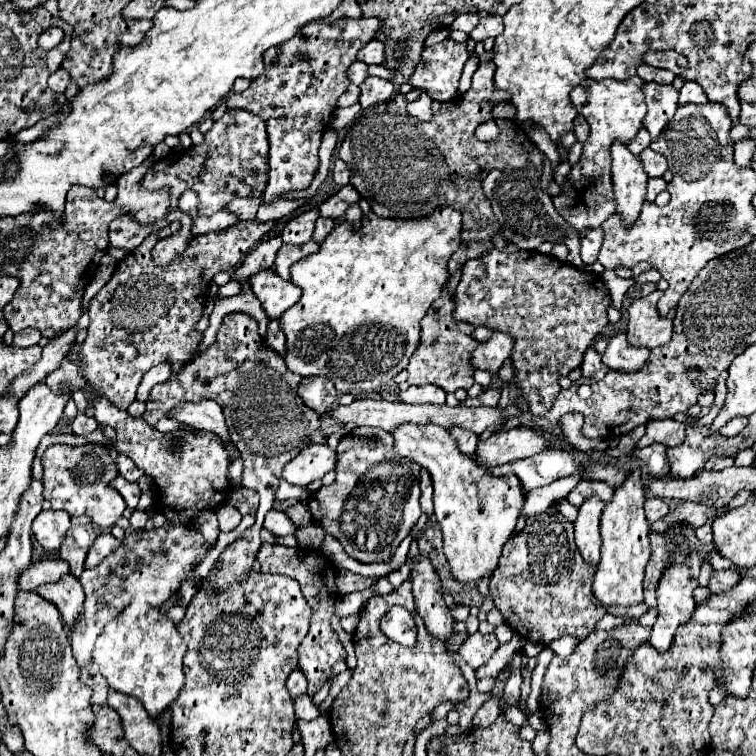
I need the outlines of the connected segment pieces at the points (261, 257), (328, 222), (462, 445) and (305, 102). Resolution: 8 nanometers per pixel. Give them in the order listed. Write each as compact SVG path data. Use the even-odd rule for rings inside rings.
M273 235L273 237L265 239L265 241L261 241L261 243L247 255L247 259L241 263L241 267L237 267L237 271L235 271L233 277L241 283L241 281L249 279L253 273L263 271L263 269L269 269L269 267L273 265L273 261L275 261L275 253L277 253L277 249L279 249L281 245L283 245L283 243L281 243L279 235Z
M319 217L319 219L317 219L317 225L315 225L315 235L313 235L313 239L321 243L321 241L331 233L333 227L335 227L335 221L333 221L333 219Z
M453 427L453 429L449 429L449 433L453 435L453 439L455 439L455 443L457 443L457 447L459 447L461 453L465 453L469 457L475 455L479 437L473 435L473 431L465 431L461 427Z
M343 19L333 25L327 25L327 37L321 37L317 33L315 25L309 25L305 33L297 33L293 39L289 39L289 47L271 47L265 51L265 73L257 77L249 89L243 93L229 93L227 97L227 107L231 109L243 109L259 115L267 123L267 133L269 133L269 183L263 193L263 201L271 203L281 199L285 193L295 191L295 189L307 189L311 185L311 179L319 167L319 145L323 131L329 127L333 111L337 107L337 99L347 91L351 85L347 71L353 65L359 49L363 49L369 41L375 39L375 33L381 31L381 19Z

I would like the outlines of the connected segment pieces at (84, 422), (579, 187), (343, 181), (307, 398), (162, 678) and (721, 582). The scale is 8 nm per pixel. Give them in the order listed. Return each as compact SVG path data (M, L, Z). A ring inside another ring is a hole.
M85 411L77 413L77 417L75 417L75 419L73 419L73 423L71 423L71 429L73 429L77 435L89 435L95 427L97 427L95 419L87 417L87 415L85 415Z
M637 75L623 81L603 79L601 83L593 83L593 79L585 79L585 83L581 83L581 89L575 89L571 93L571 101L575 109L587 119L591 133L587 143L583 145L581 161L575 167L571 167L567 175L569 183L563 185L563 195L553 197L553 205L559 211L559 215L577 231L599 227L615 211L609 147L615 139L629 143L637 135L643 117L647 113L643 85L645 81Z
M335 159L333 167L333 180L337 183L337 187L345 187L349 183L351 171L345 167L345 163L341 159Z
M307 377L301 381L299 395L307 407L317 411L319 415L333 411L333 403L337 401L335 385L325 377Z
M135 605L125 607L109 625L105 625L93 649L93 659L109 687L139 699L153 719L177 699L177 693L181 693L185 683L181 669L183 655L185 645L175 625L159 609L139 609Z
M713 571L709 589L711 589L711 593L721 593L721 591L727 591L733 585L737 585L739 579L741 579L741 575L735 571Z

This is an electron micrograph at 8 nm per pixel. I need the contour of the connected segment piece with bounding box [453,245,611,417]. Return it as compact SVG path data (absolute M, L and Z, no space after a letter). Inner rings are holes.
M509 245L505 251L491 249L481 259L471 259L463 265L463 275L455 289L453 317L457 321L465 321L475 327L485 325L517 337L517 349L511 355L515 363L517 385L523 391L523 401L527 403L529 411L535 417L545 417L549 413L549 407L553 407L553 399L561 391L559 377L567 377L573 369L581 365L587 347L609 323L607 321L609 305L611 293L605 281L603 279L599 281L595 273L581 271L551 255L521 251Z

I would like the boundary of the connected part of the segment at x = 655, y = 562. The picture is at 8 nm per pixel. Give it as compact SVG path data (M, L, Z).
M673 523L665 535L659 535L657 531L651 531L651 559L645 569L645 603L649 607L655 607L655 589L665 573L665 569L673 563L683 563L689 557L689 551L699 551L701 541L695 535L695 529L687 523Z

